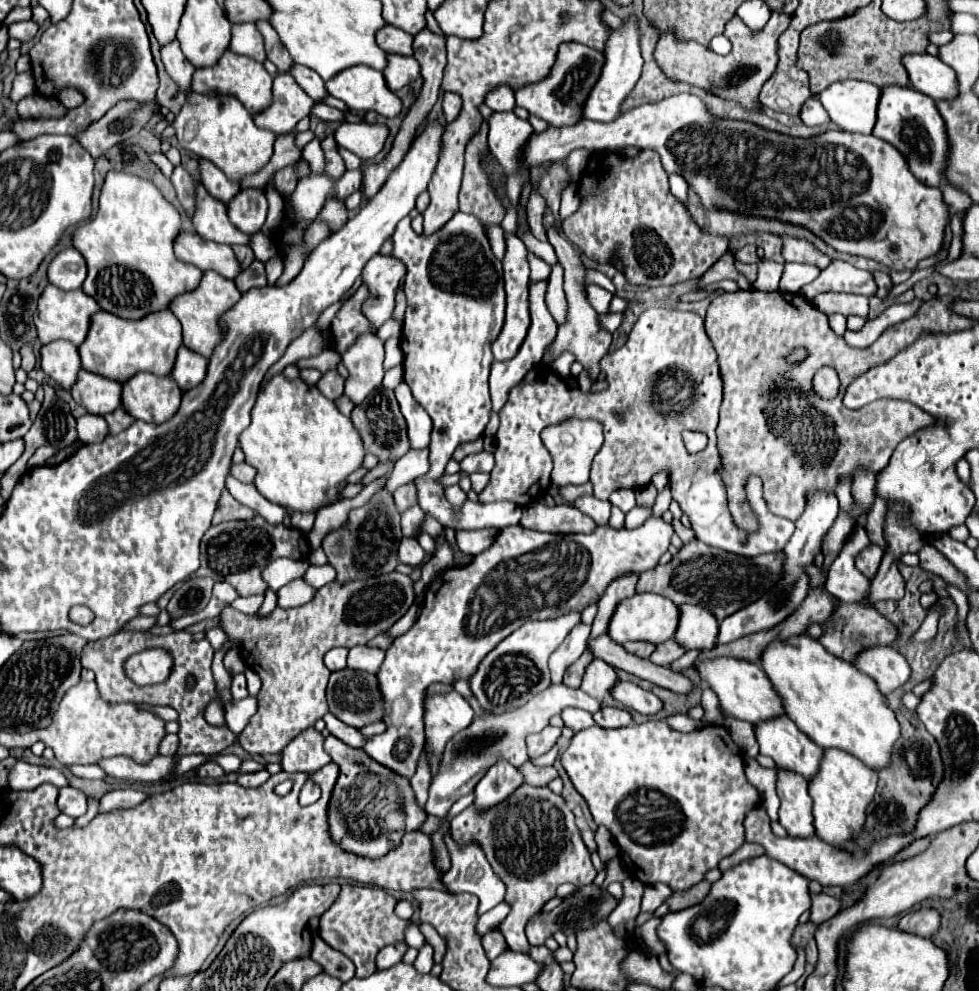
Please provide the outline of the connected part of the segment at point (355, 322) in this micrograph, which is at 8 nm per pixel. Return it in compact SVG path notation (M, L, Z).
M362 284L353 296L344 302L342 309L336 313L332 321L332 337L336 341L336 351L342 355L356 343L356 339L364 333L376 335L374 327L362 313L362 304L370 297L367 287Z

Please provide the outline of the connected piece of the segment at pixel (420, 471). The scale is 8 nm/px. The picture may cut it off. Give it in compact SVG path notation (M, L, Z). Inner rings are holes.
M410 449L404 457L396 461L386 483L386 491L392 493L400 485L412 483L414 479L426 475L426 469L430 469L430 461L426 461L426 449Z

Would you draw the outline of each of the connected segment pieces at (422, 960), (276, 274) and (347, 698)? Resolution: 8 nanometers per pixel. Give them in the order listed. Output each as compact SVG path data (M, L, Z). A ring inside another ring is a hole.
M422 945L422 947L418 949L416 961L412 963L414 969L416 969L418 973L430 973L432 963L434 963L434 961L432 961L432 947L430 947L430 945Z
M279 256L272 257L266 264L266 276L269 285L274 285L283 272L284 265Z
M342 669L330 675L328 683L330 711L350 727L364 727L382 719L382 699L376 675Z

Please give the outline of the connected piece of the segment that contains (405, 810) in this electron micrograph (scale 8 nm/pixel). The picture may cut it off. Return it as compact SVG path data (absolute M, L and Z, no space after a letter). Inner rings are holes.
M334 735L326 737L324 751L340 767L326 817L330 837L338 847L358 853L360 857L384 857L384 853L396 849L396 841L390 839L390 833L406 833L406 821L414 821L414 827L408 823L408 831L420 829L420 825L426 821L428 815L418 805L412 785L406 777L386 769L384 765L378 765L378 761L374 761L364 749L348 747Z

